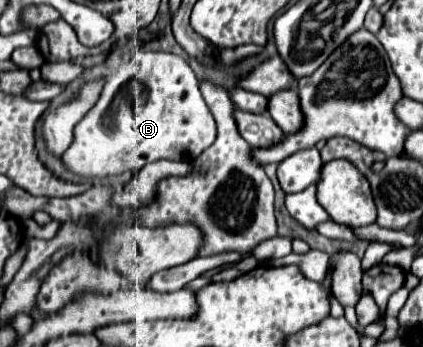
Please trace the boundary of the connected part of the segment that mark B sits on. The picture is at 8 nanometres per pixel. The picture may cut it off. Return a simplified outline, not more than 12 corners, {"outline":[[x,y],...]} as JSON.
{"outline":[[136,52],[62,154],[88,178],[190,162],[216,124],[186,60]]}

